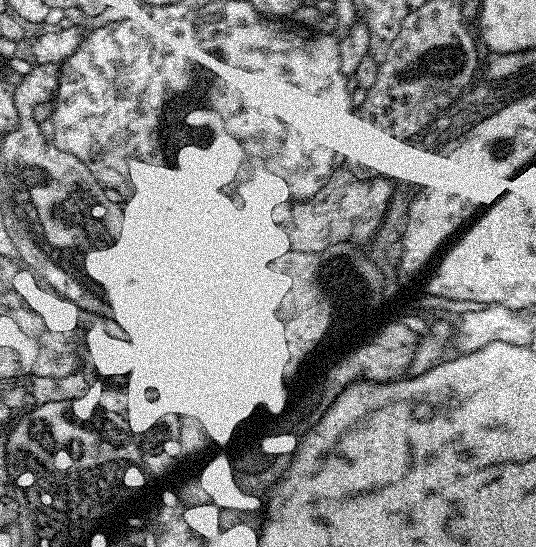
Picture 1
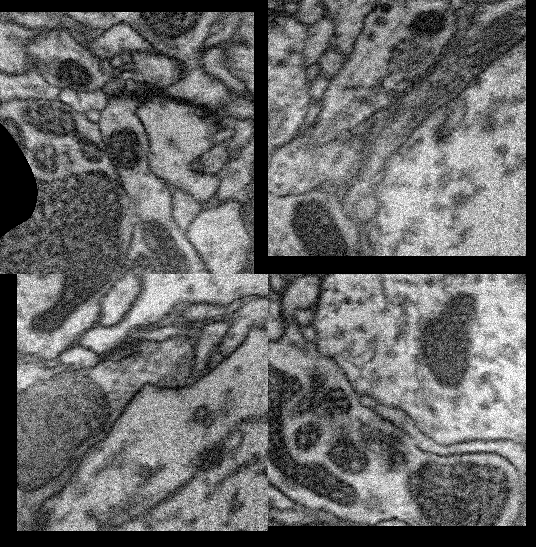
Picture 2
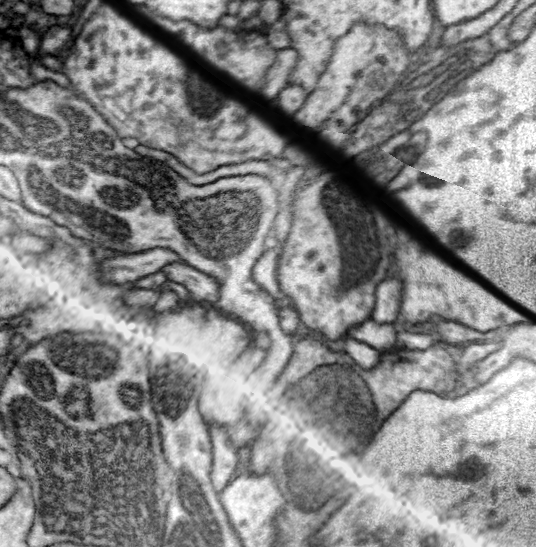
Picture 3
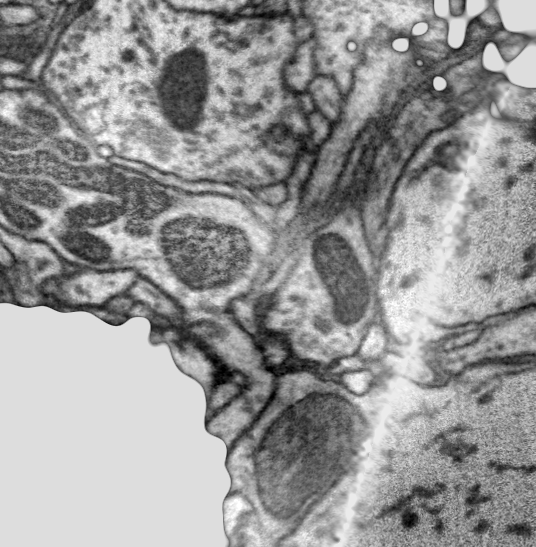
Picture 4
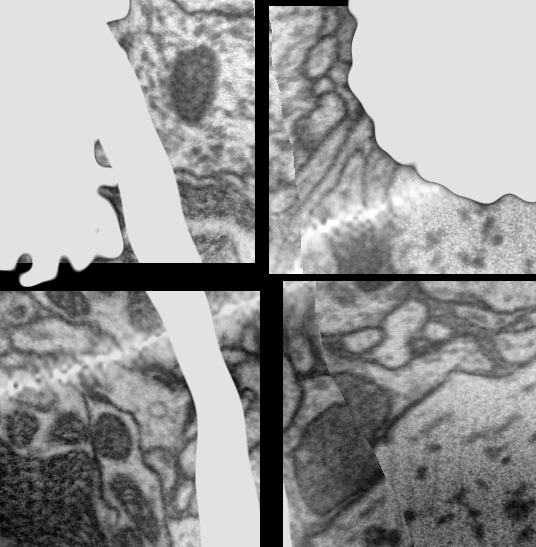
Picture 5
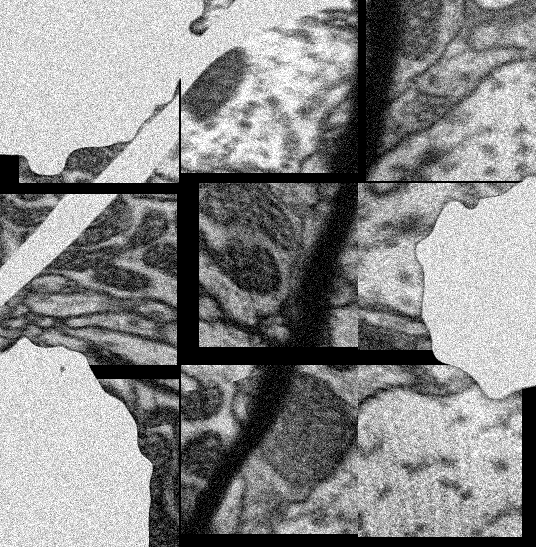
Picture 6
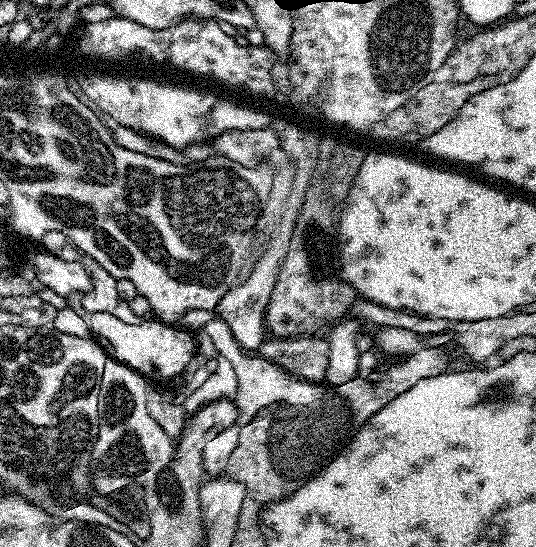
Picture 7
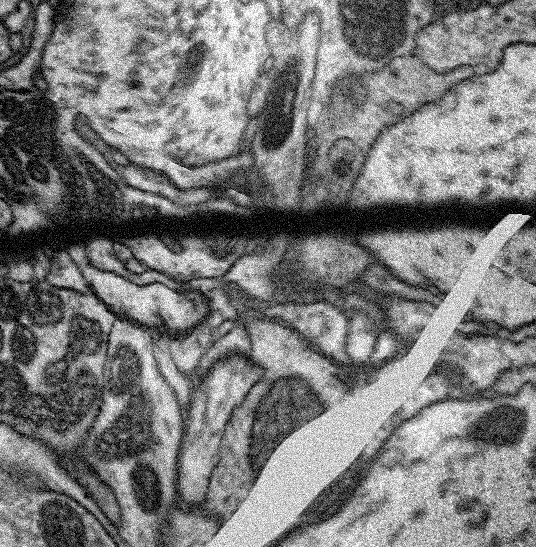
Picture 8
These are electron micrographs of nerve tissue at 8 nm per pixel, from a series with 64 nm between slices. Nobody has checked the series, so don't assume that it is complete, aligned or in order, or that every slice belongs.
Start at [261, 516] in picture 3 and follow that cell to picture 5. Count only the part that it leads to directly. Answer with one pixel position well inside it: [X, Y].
[188, 537]

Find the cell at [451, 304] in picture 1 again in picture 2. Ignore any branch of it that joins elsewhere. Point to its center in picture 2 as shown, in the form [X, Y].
[195, 312]

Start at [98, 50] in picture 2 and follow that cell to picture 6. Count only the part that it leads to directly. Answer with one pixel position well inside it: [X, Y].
[66, 306]

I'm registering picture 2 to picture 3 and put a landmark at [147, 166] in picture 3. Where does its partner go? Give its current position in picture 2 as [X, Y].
[385, 425]

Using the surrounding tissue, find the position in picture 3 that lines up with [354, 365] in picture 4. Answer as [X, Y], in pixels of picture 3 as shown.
[364, 336]

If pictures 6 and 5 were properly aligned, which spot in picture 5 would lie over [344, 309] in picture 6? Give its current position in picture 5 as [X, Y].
[401, 313]

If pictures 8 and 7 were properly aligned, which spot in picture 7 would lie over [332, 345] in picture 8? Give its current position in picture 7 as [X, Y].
[318, 374]

